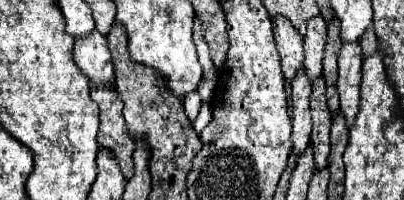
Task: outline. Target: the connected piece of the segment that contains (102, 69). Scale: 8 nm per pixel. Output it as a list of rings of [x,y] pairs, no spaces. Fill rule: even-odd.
[[[94,30],[84,40],[76,40],[74,62],[90,80],[92,86],[102,88],[112,84],[114,68],[108,52],[108,42],[106,42],[106,36],[102,36],[98,30]]]

